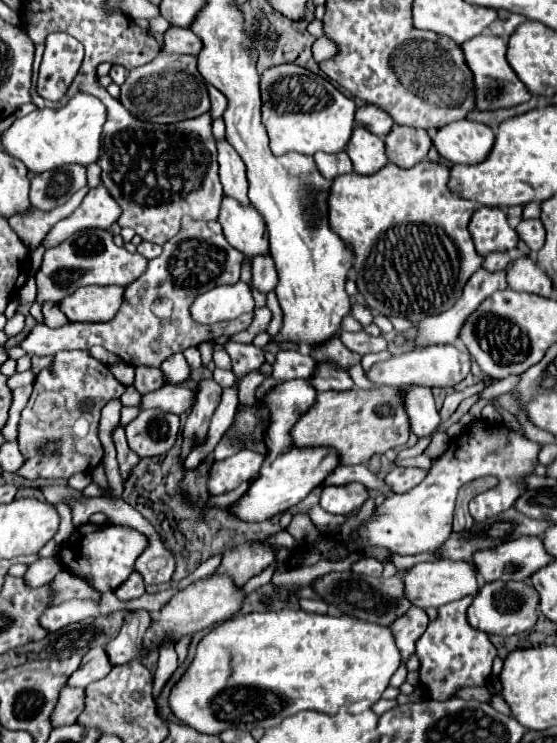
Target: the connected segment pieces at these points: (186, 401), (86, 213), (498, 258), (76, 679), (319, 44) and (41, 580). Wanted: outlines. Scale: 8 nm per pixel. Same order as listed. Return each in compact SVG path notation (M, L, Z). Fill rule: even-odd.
M167 384L155 392L149 392L141 398L141 410L149 408L159 408L171 414L183 414L189 412L195 402L195 392L185 388L185 386L175 386Z
M99 184L97 188L87 192L87 196L79 204L79 208L69 218L59 220L51 228L51 232L45 236L43 244L47 248L59 246L71 234L75 234L79 230L85 230L85 228L103 228L103 230L107 230L113 222L117 222L119 214L121 214L119 204L109 196L105 186Z
M489 254L483 260L481 268L489 270L489 272L497 272L497 270L505 270L509 264L511 264L511 256L509 254Z
M93 648L83 656L81 666L69 676L67 686L87 688L91 682L105 678L109 674L109 670L111 670L111 662L109 662L105 650L103 648Z
M321 36L319 40L315 40L315 44L313 44L313 56L315 56L317 62L327 60L327 58L331 58L335 54L337 54L337 46L335 46L333 40L329 40L327 36Z
M51 556L51 558L41 558L39 562L31 564L23 576L25 584L31 586L31 588L39 588L39 586L45 586L53 580L53 576L57 572L61 572L61 564L57 562L57 556Z

